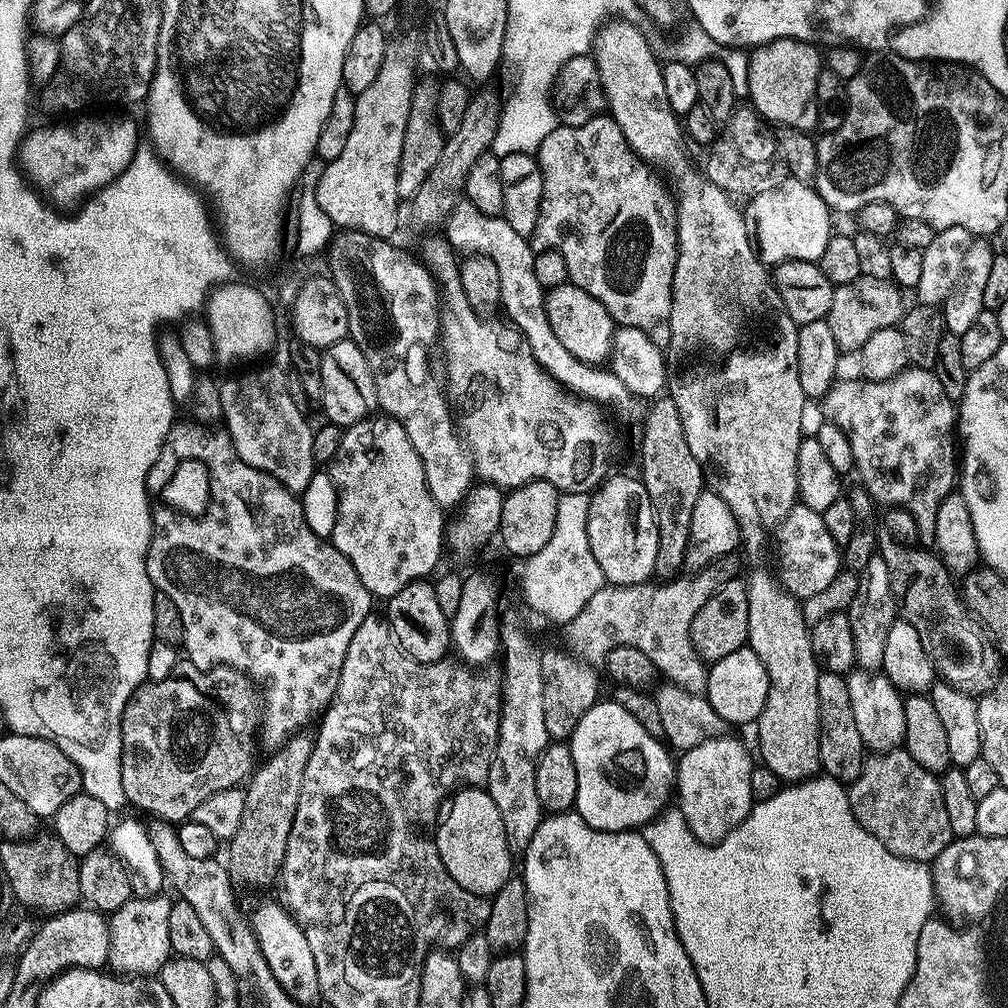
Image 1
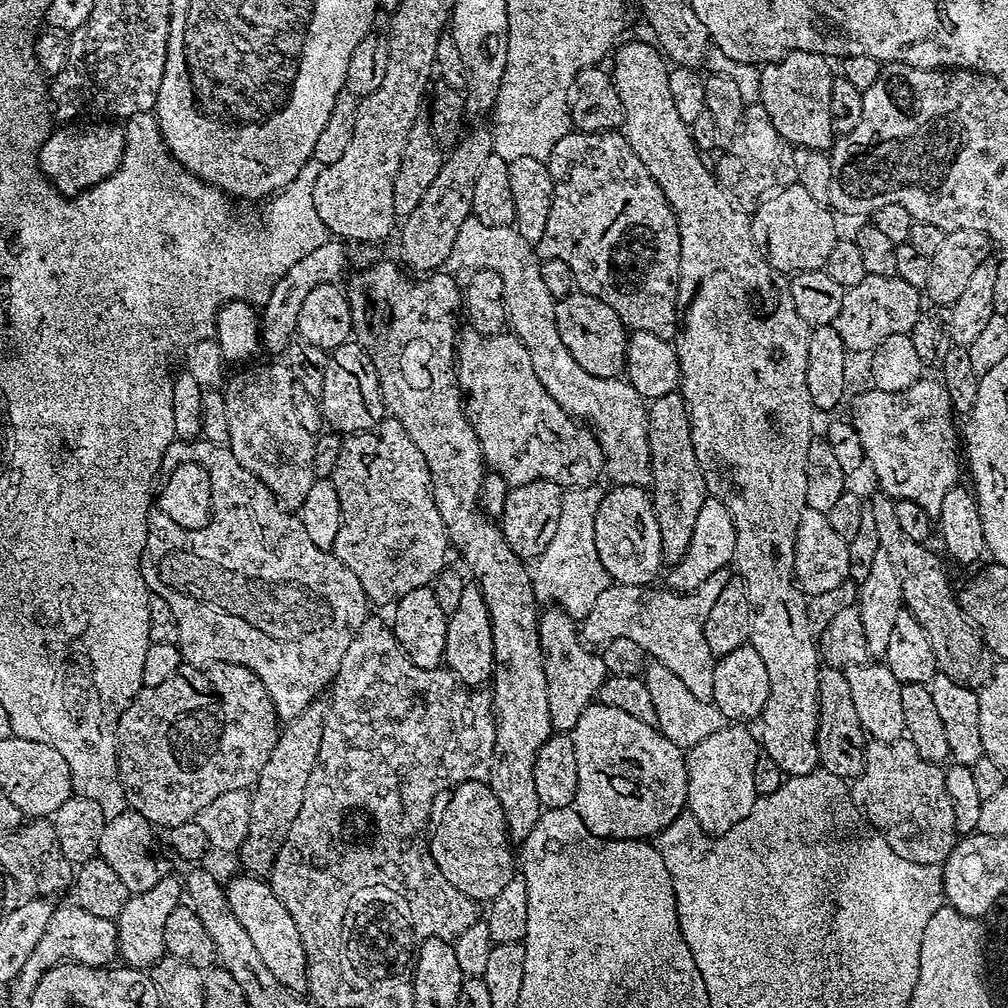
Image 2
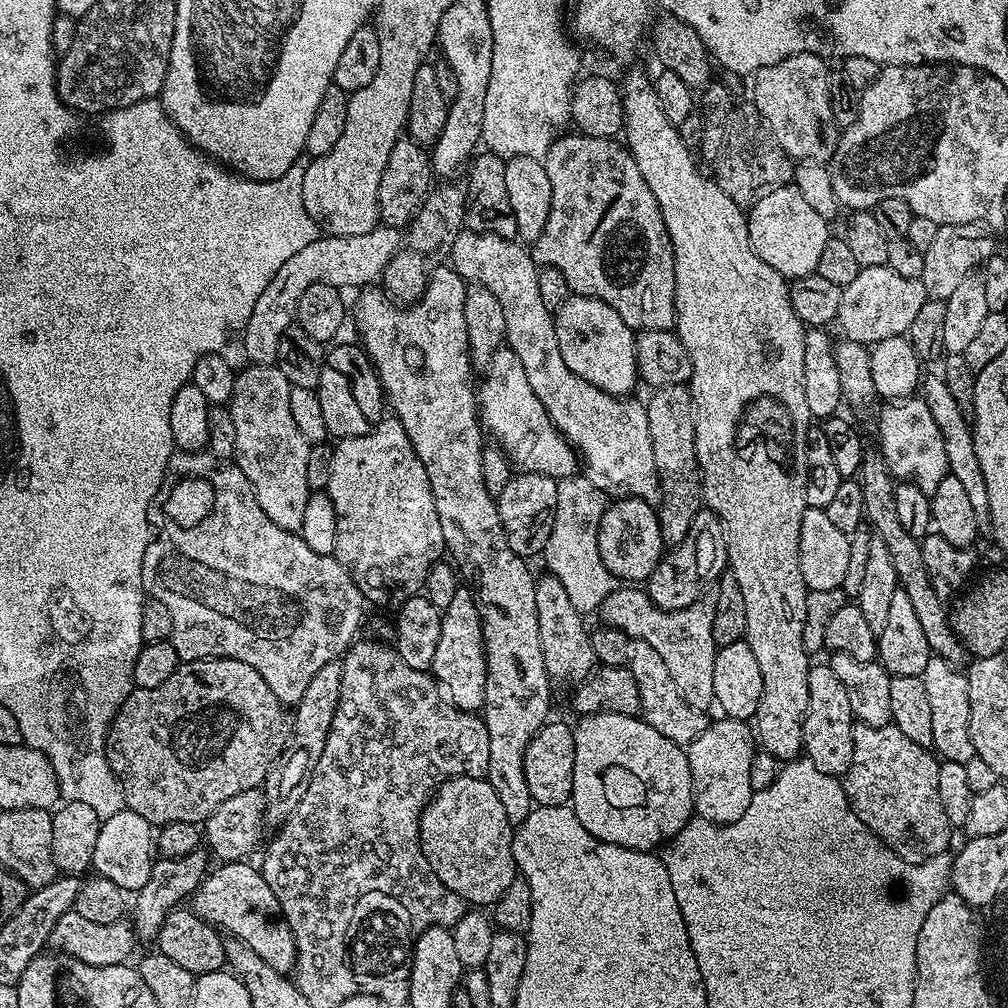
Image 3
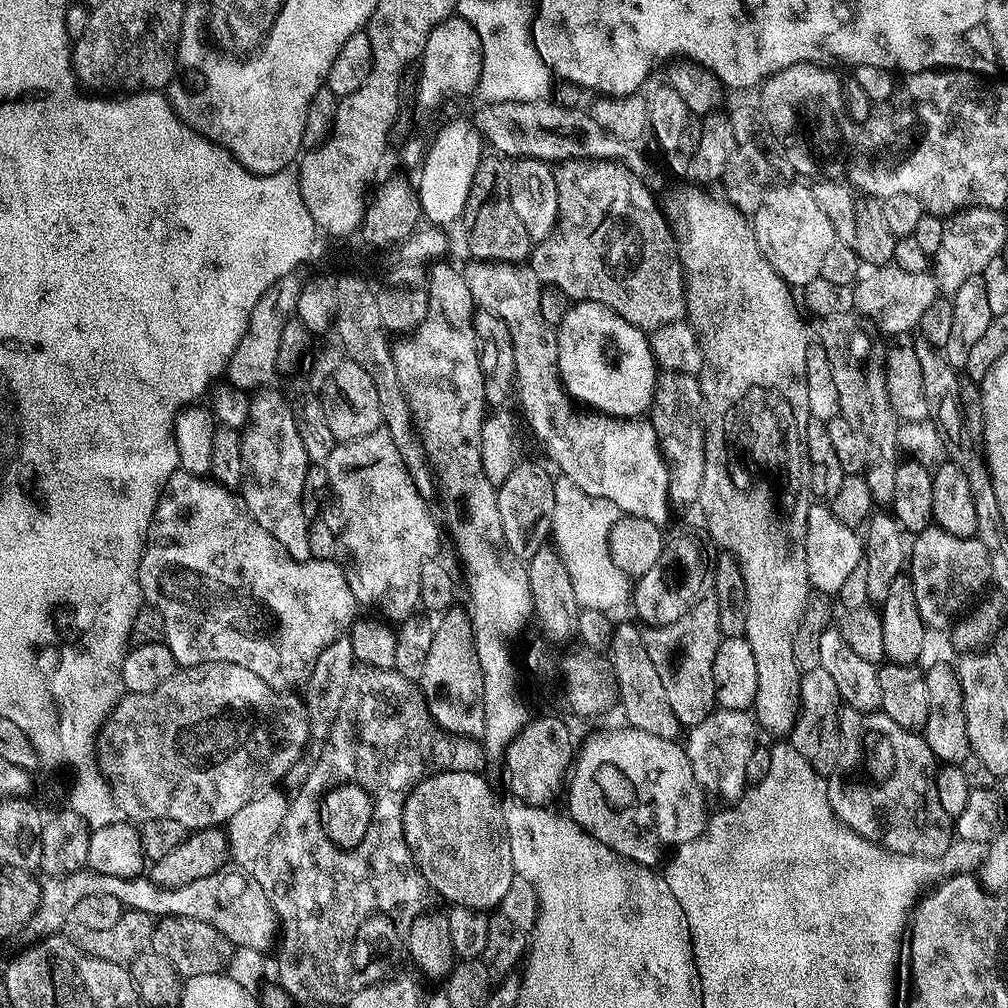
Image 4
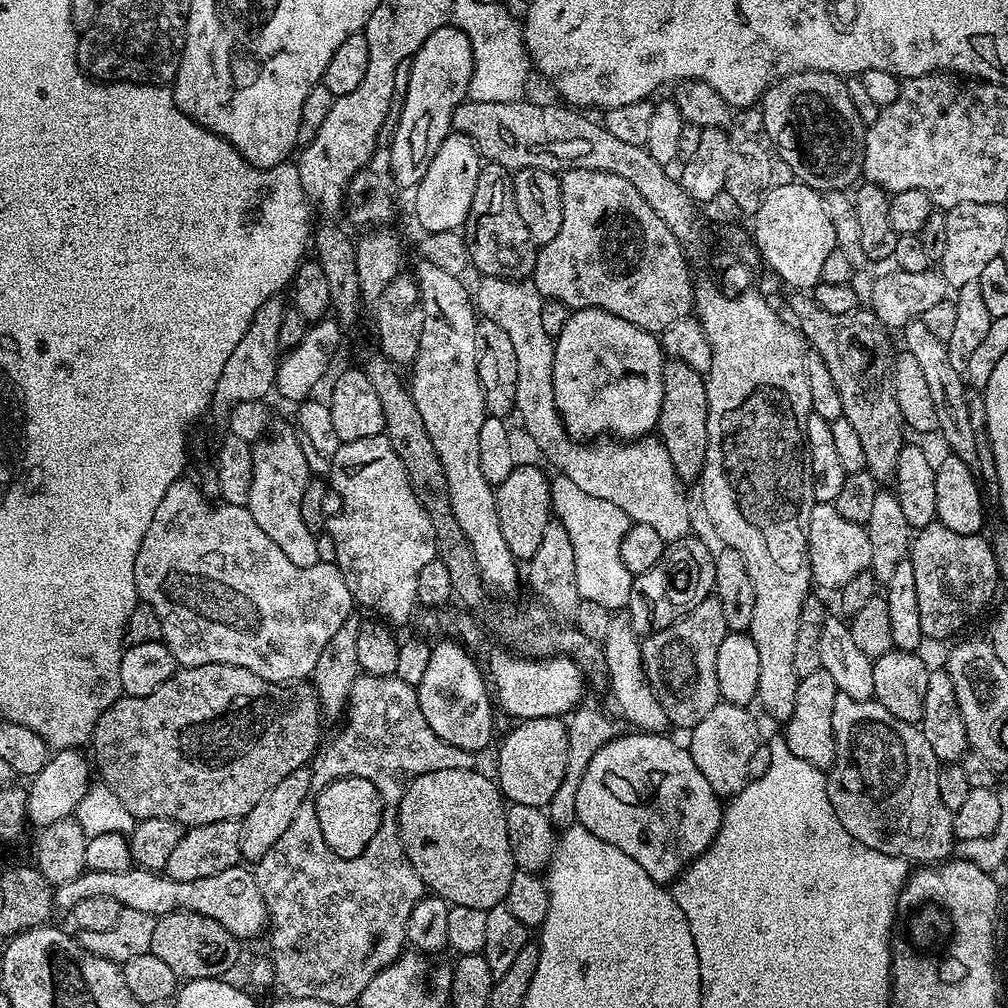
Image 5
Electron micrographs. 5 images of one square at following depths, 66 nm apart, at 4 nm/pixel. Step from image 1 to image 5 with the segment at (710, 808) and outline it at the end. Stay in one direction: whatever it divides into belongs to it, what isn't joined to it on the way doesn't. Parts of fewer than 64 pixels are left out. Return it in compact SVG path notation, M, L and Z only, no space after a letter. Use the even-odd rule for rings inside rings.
M716 704L698 726L691 729L692 741L686 747L694 758L694 766L702 772L702 778L710 782L710 786L721 798L731 798L739 794L748 785L750 757L756 747L762 743L760 728L754 717L748 713L747 707L739 704Z

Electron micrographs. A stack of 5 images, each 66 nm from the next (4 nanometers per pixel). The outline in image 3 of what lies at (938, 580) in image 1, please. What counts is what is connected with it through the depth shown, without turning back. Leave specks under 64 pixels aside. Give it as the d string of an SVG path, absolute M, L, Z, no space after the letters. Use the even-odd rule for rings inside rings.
M865 451L858 479L864 499L864 519L878 539L886 542L886 548L890 550L890 560L894 562L899 587L910 596L914 614L918 614L918 622L922 622L922 634L926 634L926 642L932 648L932 655L941 656L953 666L960 666L960 663L963 665L964 656L966 657L964 643L957 638L956 631L952 629L949 609L948 612L944 609L945 601L932 589L932 583L926 574L926 566L922 562L920 540L906 534L906 530L902 530L902 522L898 522L898 513L894 507L896 484L892 473L888 471L888 464L880 457L879 451Z

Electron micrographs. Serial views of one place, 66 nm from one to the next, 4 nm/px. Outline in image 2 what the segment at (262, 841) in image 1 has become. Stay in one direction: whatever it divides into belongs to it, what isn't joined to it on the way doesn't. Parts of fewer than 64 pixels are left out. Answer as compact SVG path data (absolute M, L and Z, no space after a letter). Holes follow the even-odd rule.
M317 698L302 714L287 721L277 735L274 750L270 758L266 758L266 766L262 766L256 783L250 789L250 826L238 849L240 864L244 867L241 869L245 873L259 877L271 873L278 850L286 834L290 834L290 826L294 818L298 818L298 810L302 810L306 782L310 780L310 774L316 765L327 717L328 704Z

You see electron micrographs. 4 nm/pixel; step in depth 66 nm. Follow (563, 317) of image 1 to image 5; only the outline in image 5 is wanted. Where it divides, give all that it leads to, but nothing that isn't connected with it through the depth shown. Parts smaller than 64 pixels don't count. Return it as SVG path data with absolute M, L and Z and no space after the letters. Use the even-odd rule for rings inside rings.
M577 308L554 343L556 398L569 436L592 438L595 432L613 432L616 438L643 438L655 429L660 416L666 358L653 333L601 308Z

